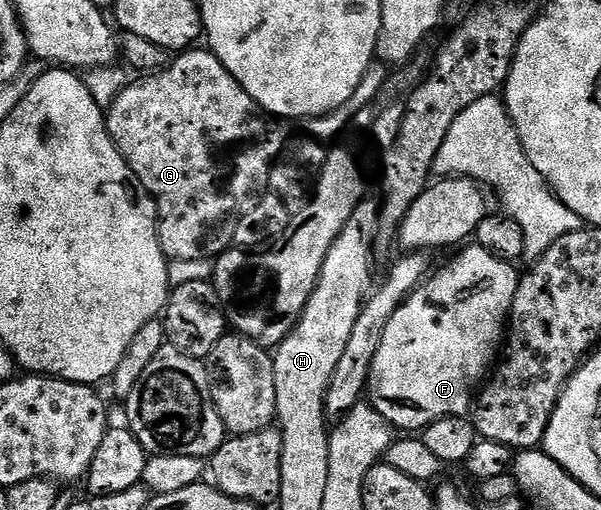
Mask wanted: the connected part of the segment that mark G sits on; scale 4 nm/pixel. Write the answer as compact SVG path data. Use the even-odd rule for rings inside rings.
M187 49L175 54L162 70L143 74L141 77L135 78L138 79L135 83L134 80L127 82L126 87L120 92L118 98L109 106L108 114L106 115L106 128L110 131L110 136L114 144L117 145L118 152L126 158L126 164L134 170L135 177L141 181L142 187L154 198L154 203L158 207L158 240L167 260L217 260L218 256L225 253L225 251L231 250L234 234L236 233L236 225L240 225L244 213L251 211L258 204L259 199L267 194L270 170L278 162L278 156L284 150L282 135L278 132L277 127L279 124L259 107L258 102L242 88L240 81L236 81L236 77L232 77L232 73L228 73L228 69L224 69L224 65L217 59L213 51L209 49L198 50Z

